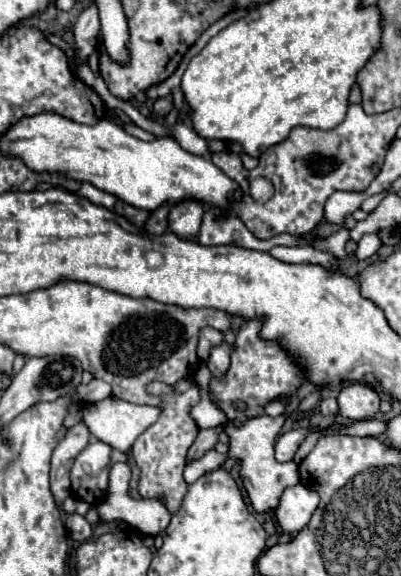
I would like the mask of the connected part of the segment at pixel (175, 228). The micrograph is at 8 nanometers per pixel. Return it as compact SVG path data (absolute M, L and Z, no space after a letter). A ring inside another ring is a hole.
M183 201L169 211L169 231L181 239L195 239L203 219L203 205L197 201Z

